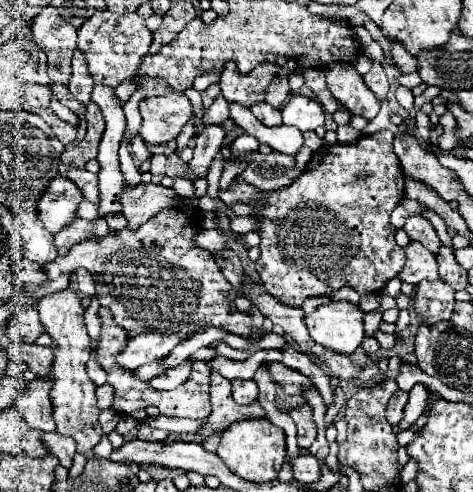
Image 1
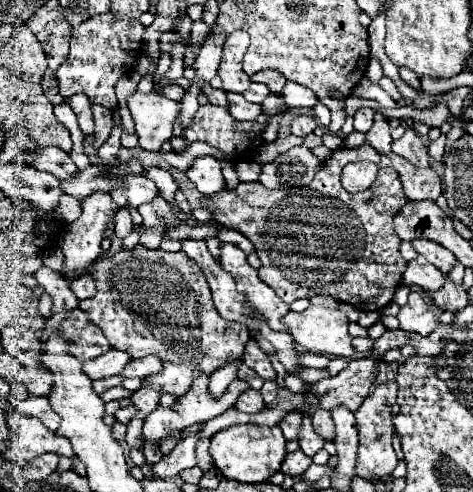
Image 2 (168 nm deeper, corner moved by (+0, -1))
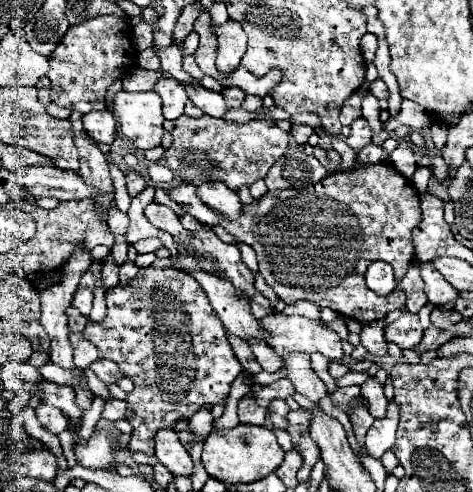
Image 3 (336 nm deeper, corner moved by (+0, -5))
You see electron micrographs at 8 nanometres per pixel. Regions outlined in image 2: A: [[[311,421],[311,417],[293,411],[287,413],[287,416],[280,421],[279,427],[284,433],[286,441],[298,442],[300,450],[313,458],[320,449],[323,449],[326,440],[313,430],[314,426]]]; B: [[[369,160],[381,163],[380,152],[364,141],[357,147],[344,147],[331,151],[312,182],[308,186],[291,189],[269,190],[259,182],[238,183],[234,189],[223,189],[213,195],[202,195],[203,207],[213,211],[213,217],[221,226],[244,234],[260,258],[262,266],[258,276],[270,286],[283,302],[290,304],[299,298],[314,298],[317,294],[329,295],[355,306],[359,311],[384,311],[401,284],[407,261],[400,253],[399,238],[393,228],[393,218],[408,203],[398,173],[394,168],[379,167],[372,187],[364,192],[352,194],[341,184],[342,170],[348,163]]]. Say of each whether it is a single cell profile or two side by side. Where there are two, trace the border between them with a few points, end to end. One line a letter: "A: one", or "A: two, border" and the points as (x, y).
A: two, border (303, 414), (297, 434), (299, 436), (298, 441)
B: one

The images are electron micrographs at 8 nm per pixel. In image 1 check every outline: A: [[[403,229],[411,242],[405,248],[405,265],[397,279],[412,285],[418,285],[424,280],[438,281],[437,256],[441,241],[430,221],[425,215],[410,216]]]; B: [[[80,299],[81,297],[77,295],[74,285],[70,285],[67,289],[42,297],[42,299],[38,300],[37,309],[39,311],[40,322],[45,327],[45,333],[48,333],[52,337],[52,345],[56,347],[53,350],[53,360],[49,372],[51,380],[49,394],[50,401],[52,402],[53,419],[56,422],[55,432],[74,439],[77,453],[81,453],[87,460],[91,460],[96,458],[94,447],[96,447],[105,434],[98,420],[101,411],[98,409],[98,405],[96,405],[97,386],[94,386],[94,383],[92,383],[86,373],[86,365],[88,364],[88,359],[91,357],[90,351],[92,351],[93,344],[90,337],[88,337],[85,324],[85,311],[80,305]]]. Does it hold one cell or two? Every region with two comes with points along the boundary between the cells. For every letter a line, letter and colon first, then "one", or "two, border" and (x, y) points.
A: two, border (411, 241), (420, 242), (436, 256)
B: one

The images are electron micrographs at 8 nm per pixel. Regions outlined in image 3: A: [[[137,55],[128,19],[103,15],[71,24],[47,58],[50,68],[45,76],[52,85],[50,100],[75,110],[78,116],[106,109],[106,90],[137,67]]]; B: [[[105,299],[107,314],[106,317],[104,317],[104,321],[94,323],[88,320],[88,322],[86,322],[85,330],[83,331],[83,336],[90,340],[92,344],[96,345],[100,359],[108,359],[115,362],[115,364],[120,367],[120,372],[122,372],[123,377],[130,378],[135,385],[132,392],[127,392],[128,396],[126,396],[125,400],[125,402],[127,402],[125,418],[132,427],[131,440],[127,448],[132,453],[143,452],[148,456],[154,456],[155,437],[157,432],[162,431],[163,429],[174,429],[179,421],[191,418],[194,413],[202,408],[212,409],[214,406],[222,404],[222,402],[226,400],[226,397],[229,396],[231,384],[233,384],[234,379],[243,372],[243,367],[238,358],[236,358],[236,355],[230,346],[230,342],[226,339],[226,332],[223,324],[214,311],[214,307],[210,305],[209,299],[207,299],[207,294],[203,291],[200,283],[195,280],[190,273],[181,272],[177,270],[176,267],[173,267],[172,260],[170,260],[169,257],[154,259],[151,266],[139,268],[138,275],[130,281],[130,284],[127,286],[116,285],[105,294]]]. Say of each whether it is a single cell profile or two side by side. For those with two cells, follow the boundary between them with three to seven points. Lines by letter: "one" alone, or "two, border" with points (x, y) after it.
A: one
B: one

